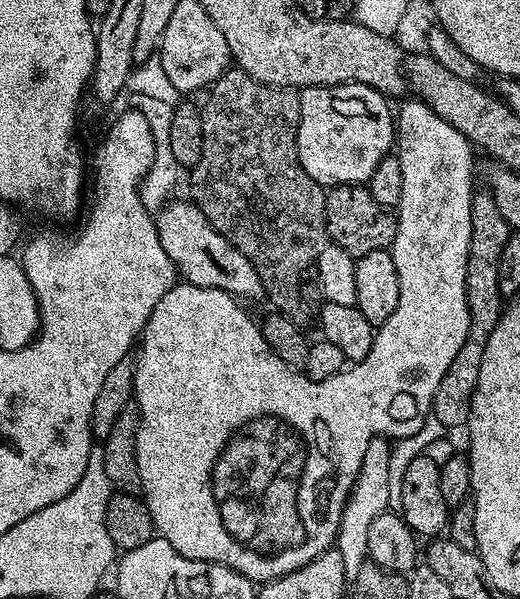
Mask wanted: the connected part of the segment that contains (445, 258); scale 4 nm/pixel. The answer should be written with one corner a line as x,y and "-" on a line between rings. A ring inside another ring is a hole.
417,99
406,100
396,109
396,156
400,163
400,171
404,175
404,195
400,195
400,203
396,206
398,230
394,236
392,252
400,279
400,303
396,303
396,311
388,315
386,322
377,326
372,351
368,351
368,355
364,355
362,361
351,364
348,371
337,373
323,381
313,381
305,372
291,368
276,356
272,347
265,341
259,322
254,322
241,309
243,306
230,294
219,289
185,283
175,283
167,288
164,299
156,303
148,323
140,334
140,344
137,346
134,362
133,400
137,404
140,418
136,439
136,463
140,467
142,480
141,496
152,515
157,536
172,543
172,547
176,547
176,551
180,551
180,555
188,559
223,565
255,583
274,581
312,563
312,559
316,559
325,549
335,544
342,512
346,500
350,498
354,480
358,477
360,463
364,463
364,450
368,448
368,443
372,443
372,439
377,437
397,439
415,435
420,431
426,417
432,413
436,387
440,387
444,371
452,367
456,351
460,351
460,347
464,347
464,339
468,339
470,312
466,303
466,268
468,247
472,243
472,199
476,192
473,177
475,150
460,130
452,127
452,123
440,119
440,115
436,115
436,111
429,109
425,103

